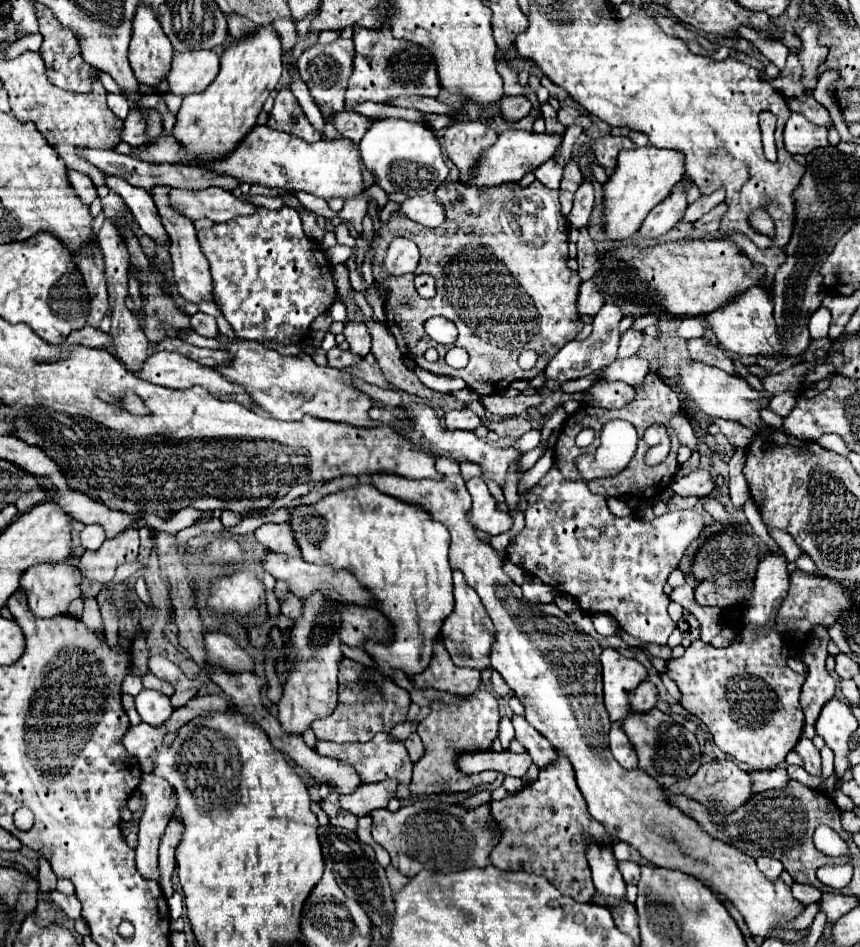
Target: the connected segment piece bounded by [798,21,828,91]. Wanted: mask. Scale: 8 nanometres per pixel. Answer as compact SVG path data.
M810 21L798 35L802 39L802 51L800 51L800 63L802 63L802 83L806 91L812 91L818 81L818 67L824 63L828 51L826 47L818 45L818 33L822 31L820 23Z

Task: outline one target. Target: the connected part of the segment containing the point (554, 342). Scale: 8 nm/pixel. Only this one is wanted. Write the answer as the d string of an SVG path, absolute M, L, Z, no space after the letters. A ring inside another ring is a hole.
M534 181L528 187L520 187L518 183L502 183L498 187L474 187L474 185L462 185L462 183L442 183L436 189L438 201L444 205L446 221L440 227L426 229L420 223L414 223L410 219L402 219L402 215L392 215L390 223L382 225L380 235L374 239L374 279L380 283L390 285L390 293L384 305L386 313L386 325L390 333L398 341L398 349L402 355L410 361L414 361L418 367L444 377L460 377L466 381L466 385L476 391L478 395L494 395L502 393L514 379L534 379L544 373L548 361L568 343L572 341L580 329L584 327L576 301L582 279L576 271L570 271L566 267L568 261L568 221L560 213L560 201L558 191L548 189L540 181ZM458 195L464 197L464 201L458 201ZM510 195L518 199L518 215L514 211L514 219L518 221L504 221L502 225L502 211L504 205L510 201ZM394 237L406 237L412 239L420 249L420 263L414 273L406 275L388 275L384 271L384 257L388 251L388 245ZM420 273L430 273L436 279L436 297L434 299L422 299L418 291L414 289L414 277ZM442 315L450 319L458 327L458 339L452 345L440 345L430 343L430 337L426 335L422 323L426 323L430 317ZM436 347L440 353L440 359L436 363L428 363L424 359L426 349ZM452 347L464 347L468 349L470 363L464 369L452 369L446 365L444 355ZM524 349L534 349L540 355L540 367L534 367L532 371L522 371L518 367L518 355Z

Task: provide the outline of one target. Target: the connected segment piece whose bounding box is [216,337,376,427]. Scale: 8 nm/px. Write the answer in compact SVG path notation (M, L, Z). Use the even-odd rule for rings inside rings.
M218 337L218 339L228 345L228 351L234 355L234 359L228 365L216 367L216 371L220 371L232 383L244 385L250 391L254 403L262 411L332 411L332 413L268 413L268 417L274 417L274 419L280 419L280 421L300 421L306 415L314 415L316 419L328 419L328 421L346 423L346 425L352 425L352 427L376 427L376 423L368 415L368 411L372 409L372 399L352 383L352 375L346 369L320 367L320 365L314 363L314 359L308 353L300 353L296 357L294 355L280 355L272 349L262 347L258 341L230 343L226 337Z

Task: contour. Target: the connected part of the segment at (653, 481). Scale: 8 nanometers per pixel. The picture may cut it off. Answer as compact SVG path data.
M672 433L672 451L668 455L668 459L660 465L646 465L644 463L644 451L642 451L642 437L638 443L638 451L632 457L630 465L620 474L614 477L594 479L590 481L590 489L596 494L605 497L617 495L632 495L638 499L650 499L660 495L672 481L672 477L678 471L678 461L676 461L676 453L678 447L682 447L680 439Z

